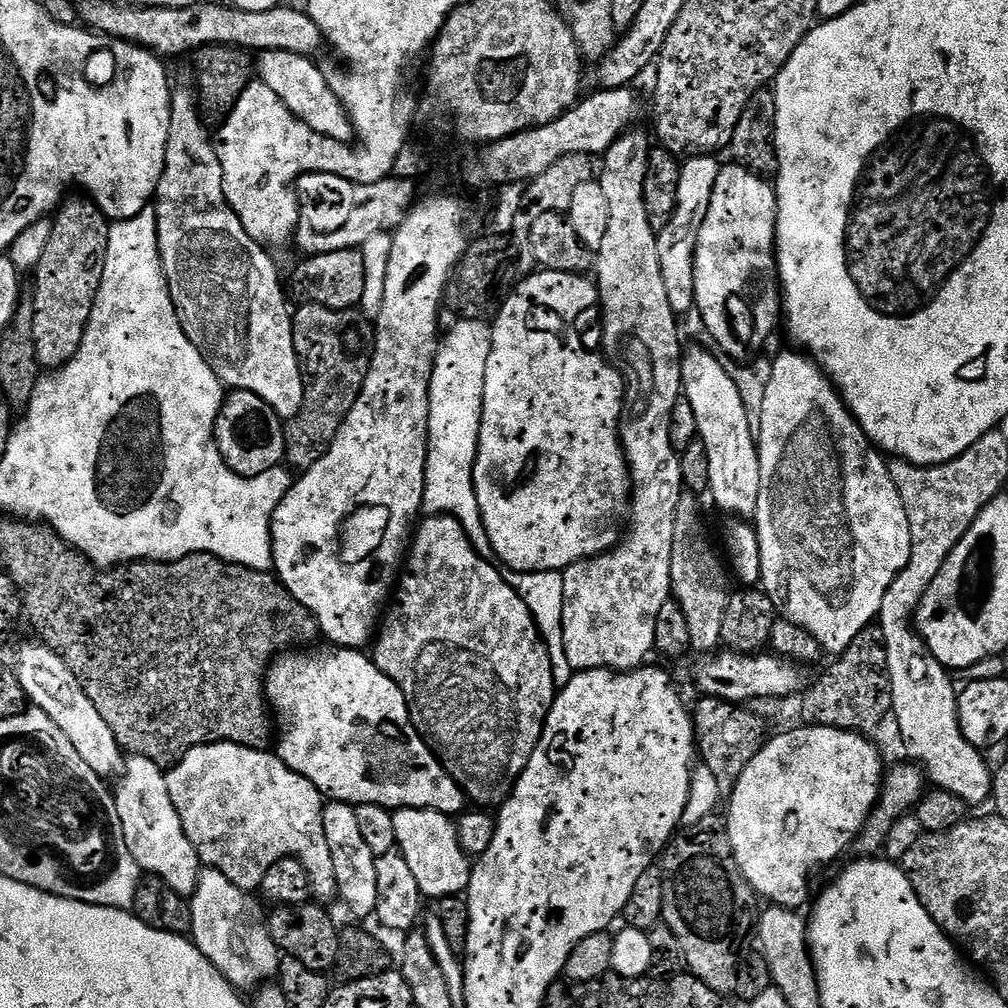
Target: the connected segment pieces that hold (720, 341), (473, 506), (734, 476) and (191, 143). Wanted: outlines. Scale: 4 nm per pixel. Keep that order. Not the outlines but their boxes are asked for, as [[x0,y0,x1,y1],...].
[[694,162,782,362],[423,319,492,549],[680,348,760,518],[154,83,304,422]]

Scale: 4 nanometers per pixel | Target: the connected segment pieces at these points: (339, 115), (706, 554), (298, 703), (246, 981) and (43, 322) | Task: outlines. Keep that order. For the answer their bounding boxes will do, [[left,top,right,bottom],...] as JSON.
[[254,50,354,145],[670,494,730,654],[264,646,466,818],[190,868,282,990],[30,196,110,370]]

